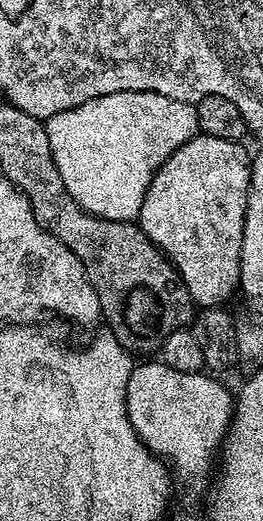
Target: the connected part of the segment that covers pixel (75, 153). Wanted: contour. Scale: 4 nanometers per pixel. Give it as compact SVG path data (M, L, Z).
M127 91L126 93L107 95L106 97L100 97L94 101L83 103L74 109L59 111L59 115L48 118L48 120L45 121L45 130L47 131L47 139L51 139L51 151L55 159L55 167L59 167L59 175L63 175L63 183L67 187L67 191L72 197L77 198L77 202L80 203L86 213L93 213L96 217L111 219L112 221L133 221L134 219L140 218L143 199L151 187L153 176L157 173L157 168L160 167L176 149L183 147L183 143L187 143L192 137L198 136L199 133L197 125L197 106L194 102L167 99L167 95L140 93L139 91Z

